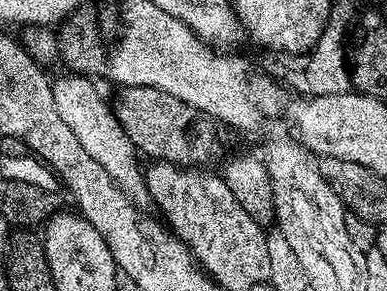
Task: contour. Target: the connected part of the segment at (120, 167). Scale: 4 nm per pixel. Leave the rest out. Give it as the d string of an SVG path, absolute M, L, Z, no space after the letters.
M83 74L67 75L71 76L56 79L51 86L53 102L57 102L57 114L61 114L65 126L69 126L73 134L77 134L77 142L81 142L81 146L89 150L92 158L97 158L97 162L105 166L109 178L116 180L120 188L134 199L136 205L143 206L143 203L148 203L145 172L142 167L139 169L140 157L137 155L135 145L125 134L123 127L119 125L119 120L115 117L112 107L108 101L107 104L103 101L98 86L91 81L94 79Z

